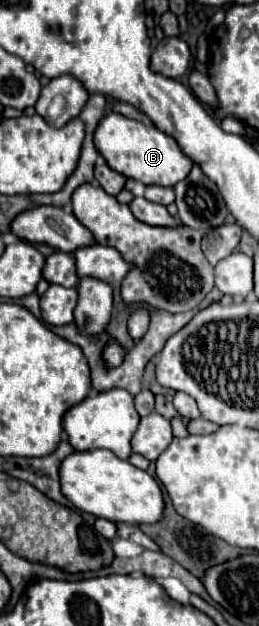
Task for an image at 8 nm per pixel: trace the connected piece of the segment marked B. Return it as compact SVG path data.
M109 112L99 120L93 140L95 148L107 160L109 168L147 186L173 186L179 180L185 180L193 166L193 162L177 148L177 142L171 136L165 136L165 132L157 130L155 126L145 126L143 122L125 118L117 112Z

